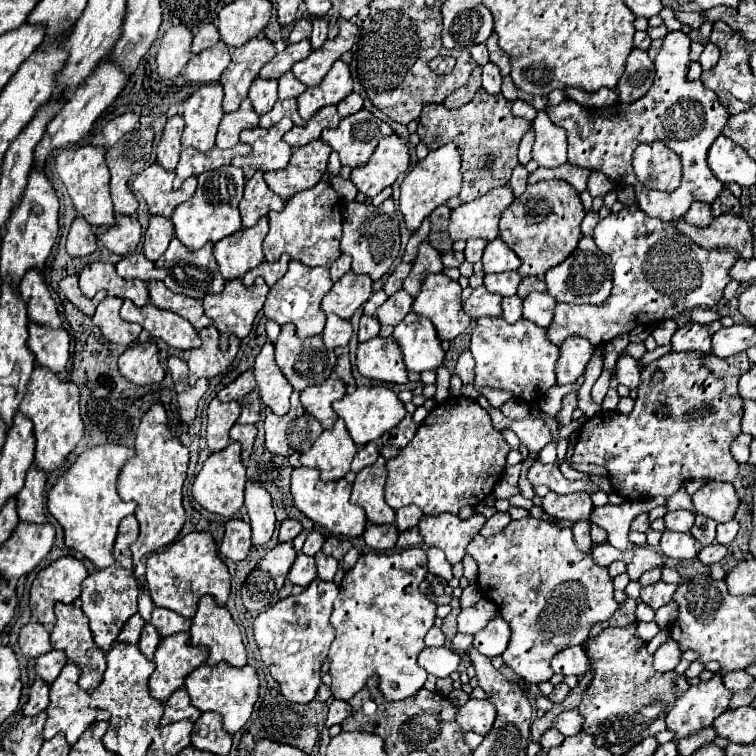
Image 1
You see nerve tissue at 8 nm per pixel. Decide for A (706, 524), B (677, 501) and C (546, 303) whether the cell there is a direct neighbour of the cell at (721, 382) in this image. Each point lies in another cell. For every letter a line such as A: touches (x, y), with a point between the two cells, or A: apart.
A: apart
B: touches (676, 491)
C: apart

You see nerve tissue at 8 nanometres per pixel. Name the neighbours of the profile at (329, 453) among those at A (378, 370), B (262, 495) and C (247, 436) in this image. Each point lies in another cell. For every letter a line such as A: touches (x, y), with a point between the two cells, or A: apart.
A: apart
B: apart
C: apart

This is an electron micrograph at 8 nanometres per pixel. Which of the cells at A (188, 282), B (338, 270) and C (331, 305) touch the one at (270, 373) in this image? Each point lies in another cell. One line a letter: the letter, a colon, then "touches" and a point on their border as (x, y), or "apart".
A: apart
B: apart
C: apart

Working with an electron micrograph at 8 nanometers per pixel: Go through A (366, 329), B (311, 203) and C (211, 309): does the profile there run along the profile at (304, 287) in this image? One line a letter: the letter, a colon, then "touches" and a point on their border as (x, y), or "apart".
A: apart
B: touches (308, 265)
C: touches (265, 298)

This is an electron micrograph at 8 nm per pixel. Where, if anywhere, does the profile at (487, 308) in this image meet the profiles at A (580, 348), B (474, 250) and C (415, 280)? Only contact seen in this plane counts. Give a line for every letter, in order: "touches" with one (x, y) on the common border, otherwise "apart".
A: apart
B: apart
C: apart

